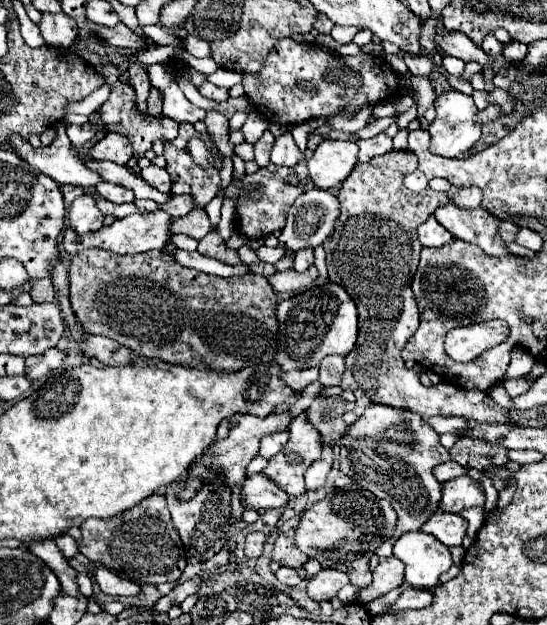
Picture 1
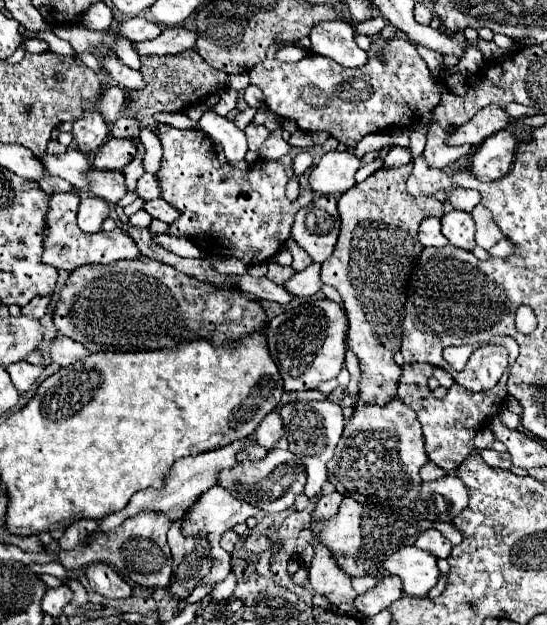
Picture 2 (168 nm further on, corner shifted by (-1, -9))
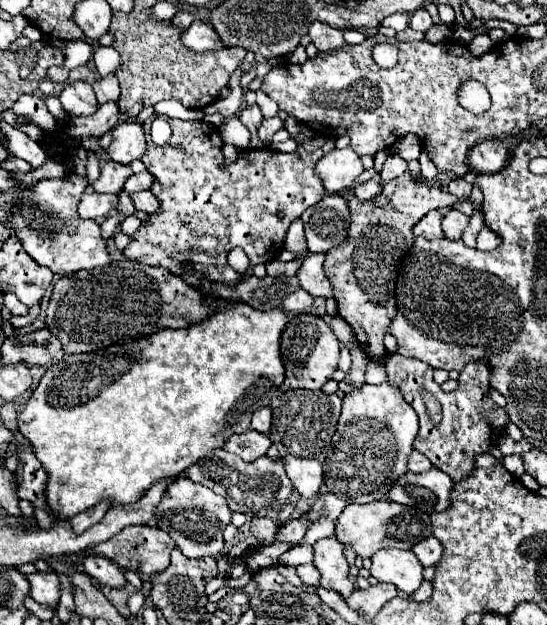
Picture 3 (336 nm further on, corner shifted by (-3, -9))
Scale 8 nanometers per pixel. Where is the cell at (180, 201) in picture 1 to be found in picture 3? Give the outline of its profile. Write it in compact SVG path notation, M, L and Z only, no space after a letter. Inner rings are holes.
M141 190L141 192L135 192L131 194L131 200L135 204L137 210L143 210L147 214L157 214L159 212L159 202L157 198L151 194L151 190Z

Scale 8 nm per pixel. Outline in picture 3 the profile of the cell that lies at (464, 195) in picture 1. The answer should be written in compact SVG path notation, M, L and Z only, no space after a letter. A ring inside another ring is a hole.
M463 178L451 180L449 186L447 186L447 190L449 190L451 194L455 194L455 196L469 196L469 194L471 194L471 186L469 186Z

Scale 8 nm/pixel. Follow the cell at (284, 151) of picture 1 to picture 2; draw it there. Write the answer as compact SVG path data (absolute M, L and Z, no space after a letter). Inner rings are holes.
M281 130L271 132L271 136L265 140L265 146L261 146L261 158L265 160L279 160L291 152L291 144L281 138Z

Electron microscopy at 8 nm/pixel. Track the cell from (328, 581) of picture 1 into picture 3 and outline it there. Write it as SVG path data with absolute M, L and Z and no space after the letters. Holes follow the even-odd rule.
M331 536L331 538L321 538L315 542L315 568L321 572L321 586L339 592L343 598L351 594L355 588L351 580L347 578L349 564L343 556L343 546L341 542Z

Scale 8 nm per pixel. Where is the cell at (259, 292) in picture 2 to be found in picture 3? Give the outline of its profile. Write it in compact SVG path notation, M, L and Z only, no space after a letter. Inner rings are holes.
M297 290L297 292L289 294L289 296L283 300L283 310L291 312L291 314L307 312L311 306L313 306L313 296L307 294L305 290Z

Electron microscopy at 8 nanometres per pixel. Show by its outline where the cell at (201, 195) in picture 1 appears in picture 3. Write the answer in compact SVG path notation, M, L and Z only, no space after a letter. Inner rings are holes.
M153 116L143 122L147 150L141 160L153 176L151 192L159 200L161 212L141 222L141 228L131 236L131 244L123 254L147 266L167 268L193 288L201 288L203 276L211 282L235 288L239 280L251 276L255 264L279 258L287 226L325 196L315 164L325 154L327 146L315 152L297 148L289 154L281 154L273 148L245 148L239 152L237 162L221 166L223 142L217 126L169 120L173 130L171 140L165 146L157 146L149 136L151 122ZM277 212L283 212L285 218L277 218ZM235 246L249 258L249 268L243 274L227 264L227 254ZM181 262L191 262L193 270L185 272Z

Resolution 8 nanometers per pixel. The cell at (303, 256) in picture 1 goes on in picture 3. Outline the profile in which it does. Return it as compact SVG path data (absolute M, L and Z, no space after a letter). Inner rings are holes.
M301 218L291 222L291 226L287 230L287 236L285 236L285 248L291 250L291 252L297 252L299 258L303 256L301 252L307 248L307 244L305 244L305 234L303 234L303 222L301 222Z

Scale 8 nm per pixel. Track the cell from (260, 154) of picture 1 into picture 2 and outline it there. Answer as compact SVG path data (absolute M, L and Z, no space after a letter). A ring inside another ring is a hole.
M249 124L249 126L245 128L245 136L247 136L247 142L249 142L249 150L259 152L261 144L269 138L269 134L271 134L271 132L269 132L265 126L253 126L253 124Z

